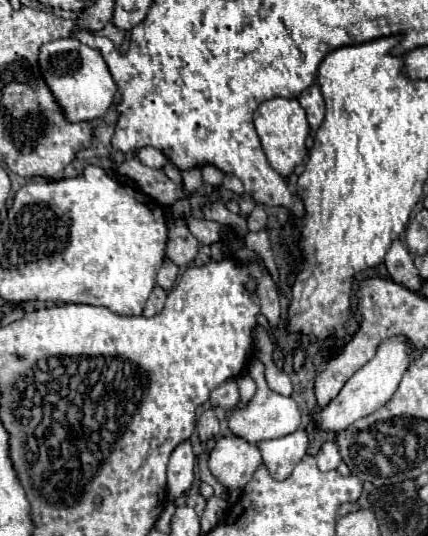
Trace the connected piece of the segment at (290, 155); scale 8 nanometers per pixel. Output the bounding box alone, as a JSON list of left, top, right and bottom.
[253,99,309,177]

